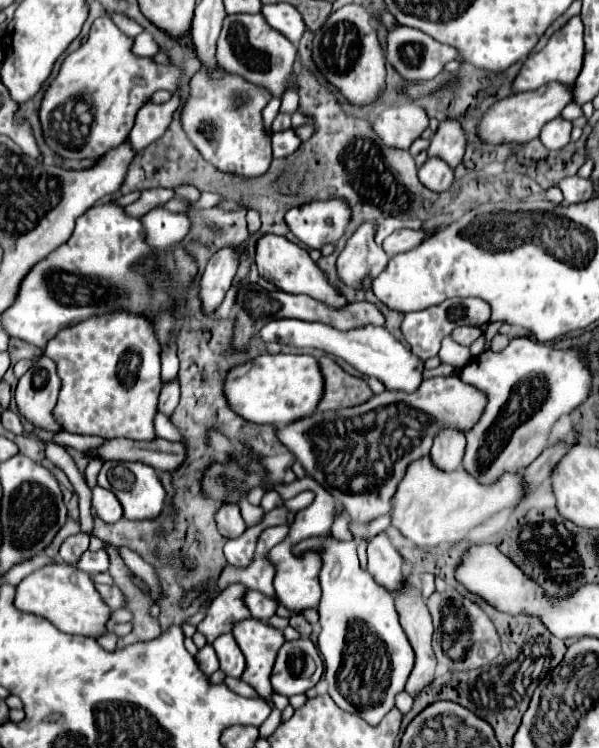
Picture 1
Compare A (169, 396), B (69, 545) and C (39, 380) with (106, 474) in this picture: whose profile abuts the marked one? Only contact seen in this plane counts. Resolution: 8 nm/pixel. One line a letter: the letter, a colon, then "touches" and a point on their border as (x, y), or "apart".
A: apart
B: apart
C: apart

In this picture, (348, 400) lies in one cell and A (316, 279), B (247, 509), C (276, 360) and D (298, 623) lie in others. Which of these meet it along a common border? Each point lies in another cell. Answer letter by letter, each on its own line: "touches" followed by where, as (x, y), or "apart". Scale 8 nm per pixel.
A: apart
B: apart
C: touches (322, 381)
D: apart

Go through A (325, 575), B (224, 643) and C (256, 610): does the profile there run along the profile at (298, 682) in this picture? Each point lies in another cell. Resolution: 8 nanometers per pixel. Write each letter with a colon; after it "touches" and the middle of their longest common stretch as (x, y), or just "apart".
A: touches (321, 660)
B: apart
C: apart

